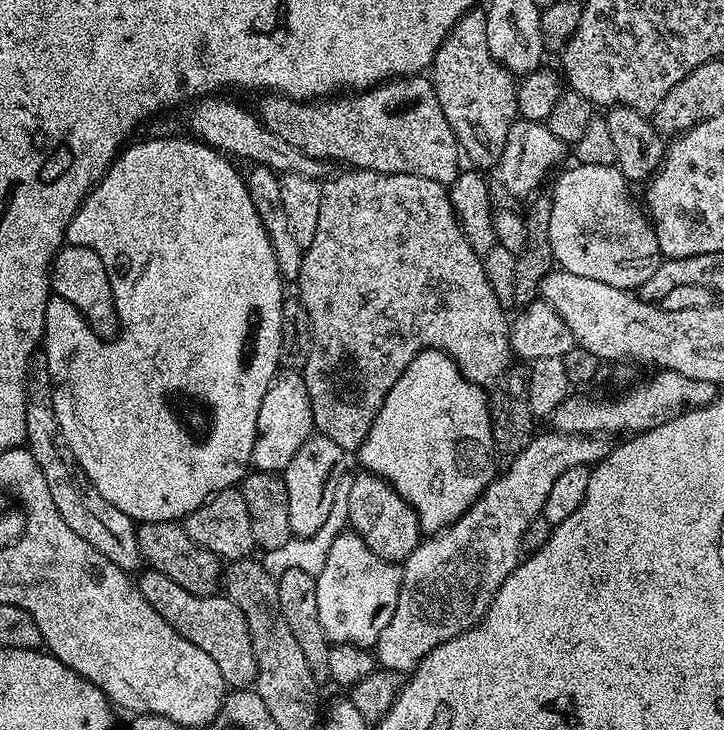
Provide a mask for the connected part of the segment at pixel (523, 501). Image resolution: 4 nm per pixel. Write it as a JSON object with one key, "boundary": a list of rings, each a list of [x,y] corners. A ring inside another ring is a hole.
{"boundary":[[[555,430],[547,431],[533,435],[526,450],[522,454],[511,457],[509,464],[512,465],[493,478],[479,500],[475,500],[451,526],[443,532],[421,539],[414,551],[402,561],[404,577],[398,594],[398,606],[394,610],[394,618],[386,622],[386,630],[378,634],[374,645],[374,655],[380,668],[389,668],[391,672],[401,674],[411,674],[416,671],[422,658],[430,654],[430,650],[476,627],[484,619],[486,610],[498,594],[502,582],[506,582],[509,574],[516,569],[516,565],[521,563],[522,534],[526,526],[530,526],[530,522],[534,522],[537,516],[543,513],[546,494],[550,494],[550,486],[554,486],[558,474],[562,474],[570,466],[579,464],[594,466],[599,460],[606,458],[610,450],[610,444],[604,441],[607,439],[603,435],[583,436]]]}

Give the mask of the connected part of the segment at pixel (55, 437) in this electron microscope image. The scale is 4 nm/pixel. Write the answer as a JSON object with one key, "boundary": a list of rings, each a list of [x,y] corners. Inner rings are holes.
{"boundary":[[[33,375],[27,389],[26,447],[34,462],[38,462],[42,478],[46,478],[46,486],[50,486],[50,498],[54,498],[54,506],[58,506],[58,514],[62,514],[66,526],[70,526],[74,534],[90,542],[90,546],[94,546],[98,554],[110,558],[110,562],[114,562],[114,566],[118,566],[123,572],[135,573],[141,567],[139,564],[142,564],[136,533],[137,521],[122,514],[118,506],[110,506],[110,502],[106,502],[106,498],[98,494],[82,466],[74,458],[74,450],[66,442],[64,431],[58,426],[58,414],[52,401],[54,385],[47,375]]]}

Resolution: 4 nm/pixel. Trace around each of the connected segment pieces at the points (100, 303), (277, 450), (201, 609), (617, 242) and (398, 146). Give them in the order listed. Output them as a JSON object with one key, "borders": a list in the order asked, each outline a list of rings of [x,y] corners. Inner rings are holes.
{"borders":[[[[65,239],[52,261],[50,288],[55,295],[66,298],[74,310],[78,310],[81,323],[90,328],[100,344],[110,345],[118,340],[122,317],[119,314],[120,304],[116,302],[118,291],[114,286],[114,273],[110,271],[108,261],[99,257],[97,250]]],[[[277,371],[272,385],[266,390],[266,398],[262,398],[262,406],[258,410],[258,426],[256,441],[252,447],[251,467],[257,472],[283,473],[290,458],[298,454],[298,446],[302,446],[302,442],[309,440],[313,434],[310,394],[306,390],[303,371]]],[[[144,570],[139,573],[138,591],[140,595],[166,618],[166,622],[186,642],[194,642],[198,650],[210,654],[222,670],[222,678],[225,685],[232,690],[248,690],[256,683],[256,663],[254,662],[254,646],[250,638],[250,626],[246,626],[246,618],[238,606],[227,594],[215,596],[199,596],[190,594],[190,590],[182,590],[174,578],[170,578],[161,572]],[[144,572],[144,573],[143,573]],[[141,575],[141,576],[140,576]]],[[[577,163],[576,168],[572,168],[569,172],[561,171],[555,177],[556,189],[550,192],[550,199],[552,201],[552,209],[550,210],[550,246],[553,250],[553,258],[555,263],[561,269],[570,274],[582,274],[582,278],[594,278],[594,282],[606,282],[606,286],[614,286],[615,288],[623,288],[625,290],[636,290],[639,284],[644,284],[662,265],[662,257],[660,254],[660,247],[658,246],[658,238],[656,232],[652,228],[652,221],[646,215],[645,209],[640,208],[632,201],[632,192],[629,181],[625,180],[624,175],[620,173],[620,169],[607,164],[606,166],[590,166],[589,164]]],[[[427,75],[397,78],[363,92],[318,100],[291,100],[279,94],[261,96],[258,115],[264,127],[316,160],[345,160],[345,165],[353,169],[414,174],[445,186],[452,185],[461,174],[461,149]]]]}

